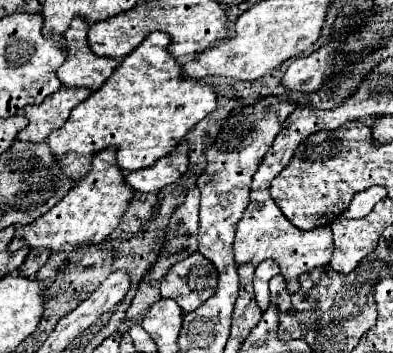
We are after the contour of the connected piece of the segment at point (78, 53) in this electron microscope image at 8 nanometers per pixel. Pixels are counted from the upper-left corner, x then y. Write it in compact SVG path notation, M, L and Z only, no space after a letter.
M76 18L64 34L66 40L66 62L58 68L58 80L70 88L102 88L104 80L114 72L118 62L114 58L94 56L86 40L88 24Z

